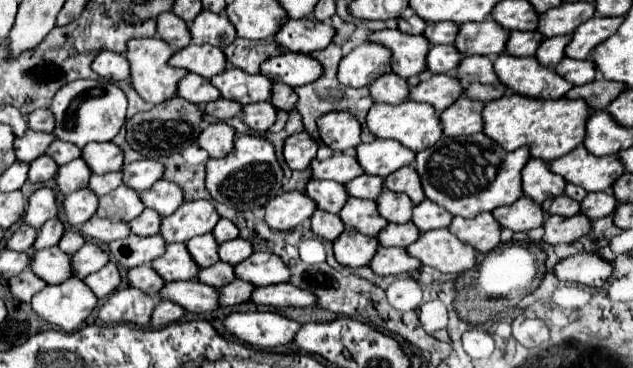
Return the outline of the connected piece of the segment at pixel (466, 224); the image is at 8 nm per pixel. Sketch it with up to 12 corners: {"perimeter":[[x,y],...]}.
{"perimeter":[[490,212],[452,218],[448,230],[476,252],[500,244]]}

